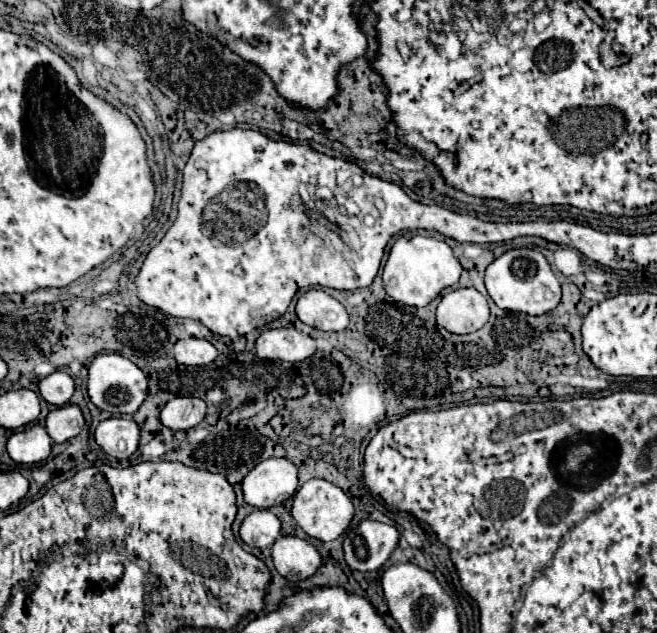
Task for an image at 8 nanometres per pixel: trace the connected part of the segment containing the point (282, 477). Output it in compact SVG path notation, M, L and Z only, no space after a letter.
M287 458L263 460L243 478L241 490L253 508L279 506L297 490L297 468Z

